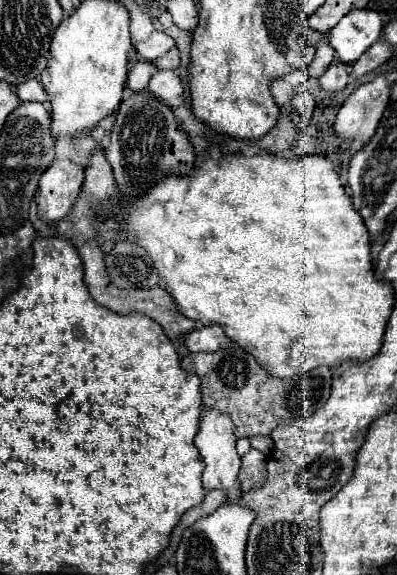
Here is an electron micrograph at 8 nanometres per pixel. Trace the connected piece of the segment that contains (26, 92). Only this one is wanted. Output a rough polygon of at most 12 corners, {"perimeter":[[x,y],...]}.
{"perimeter":[[37,80],[17,86],[21,102],[45,102],[47,92]]}

